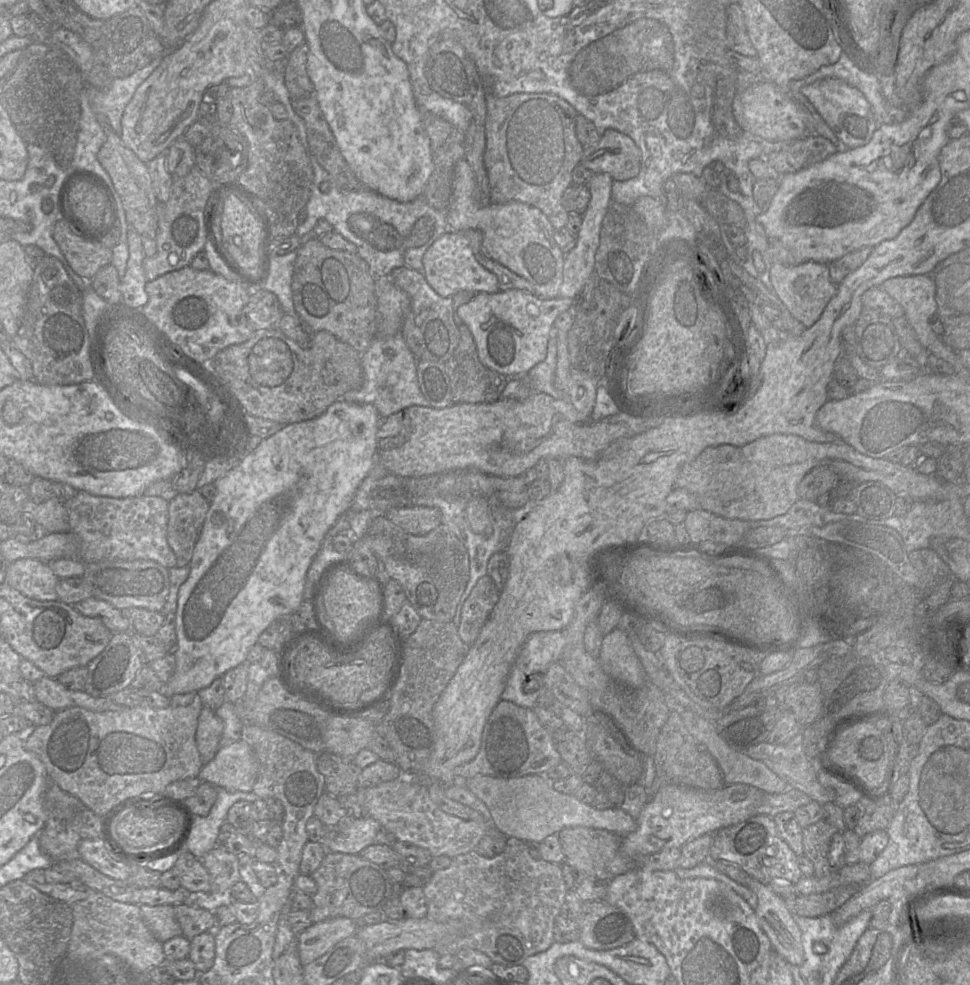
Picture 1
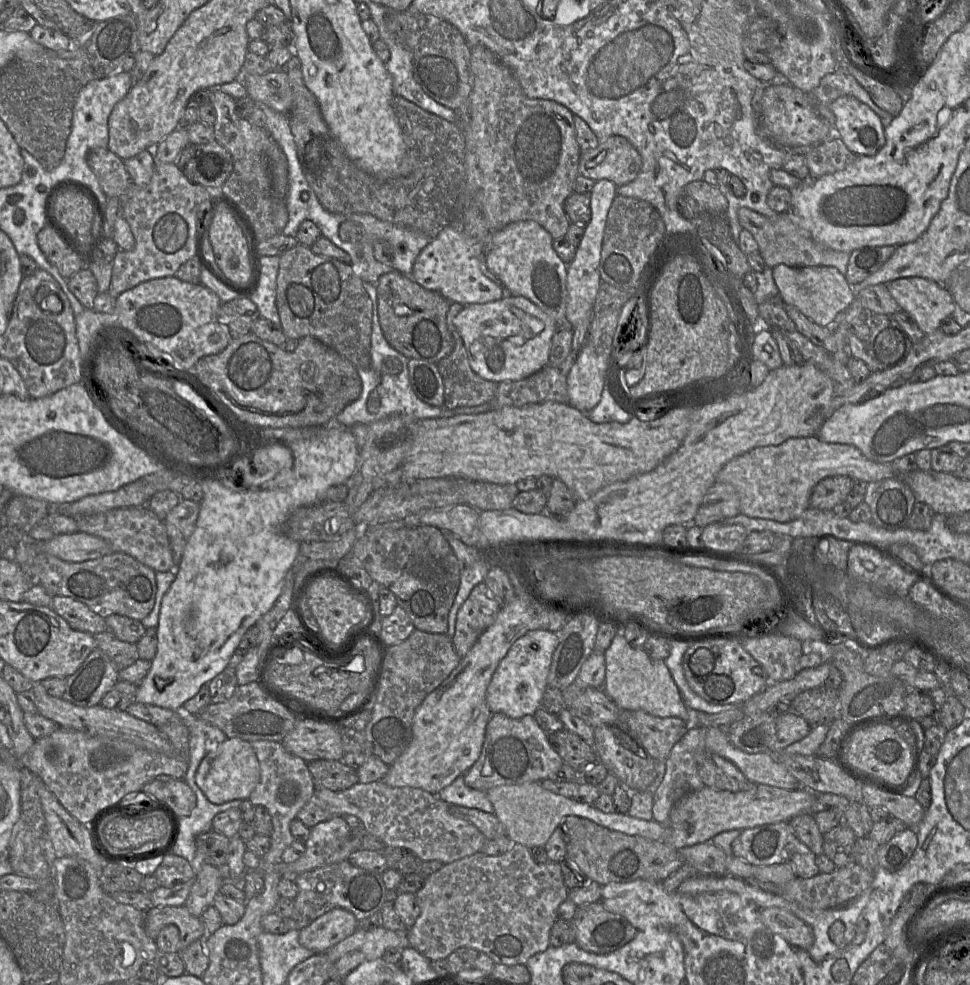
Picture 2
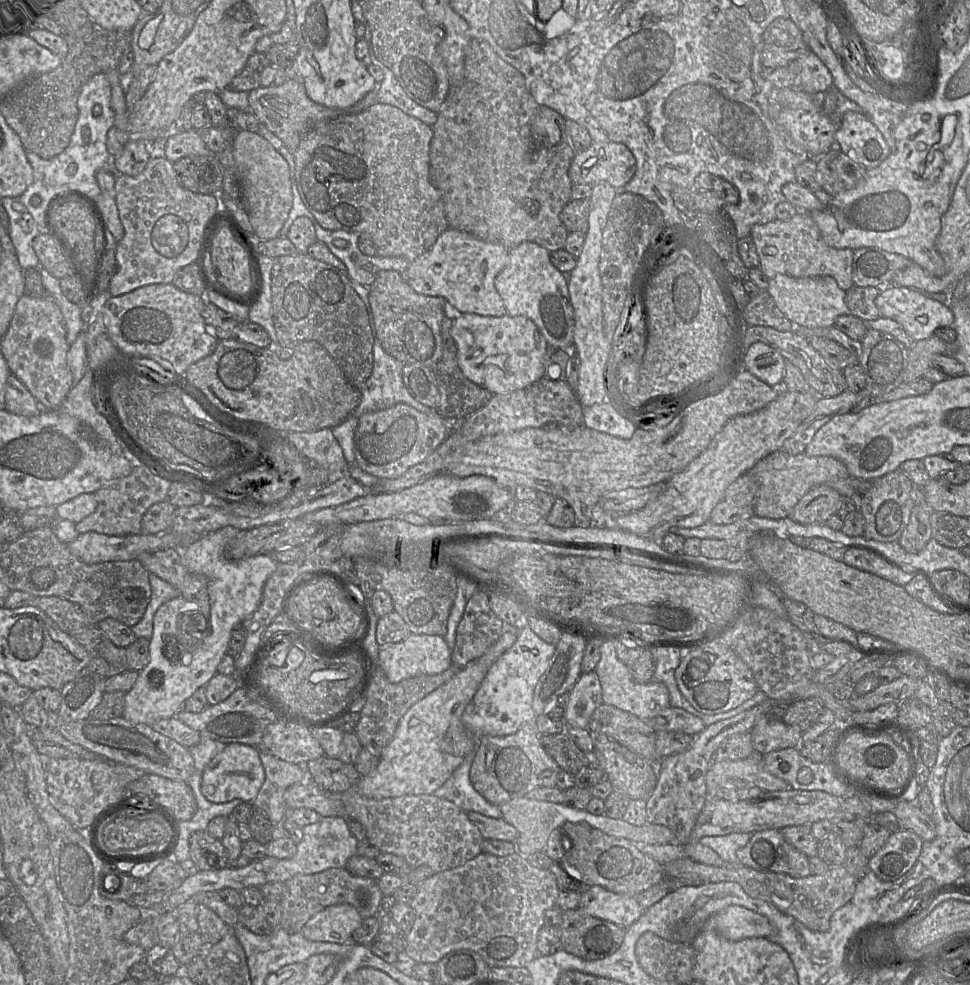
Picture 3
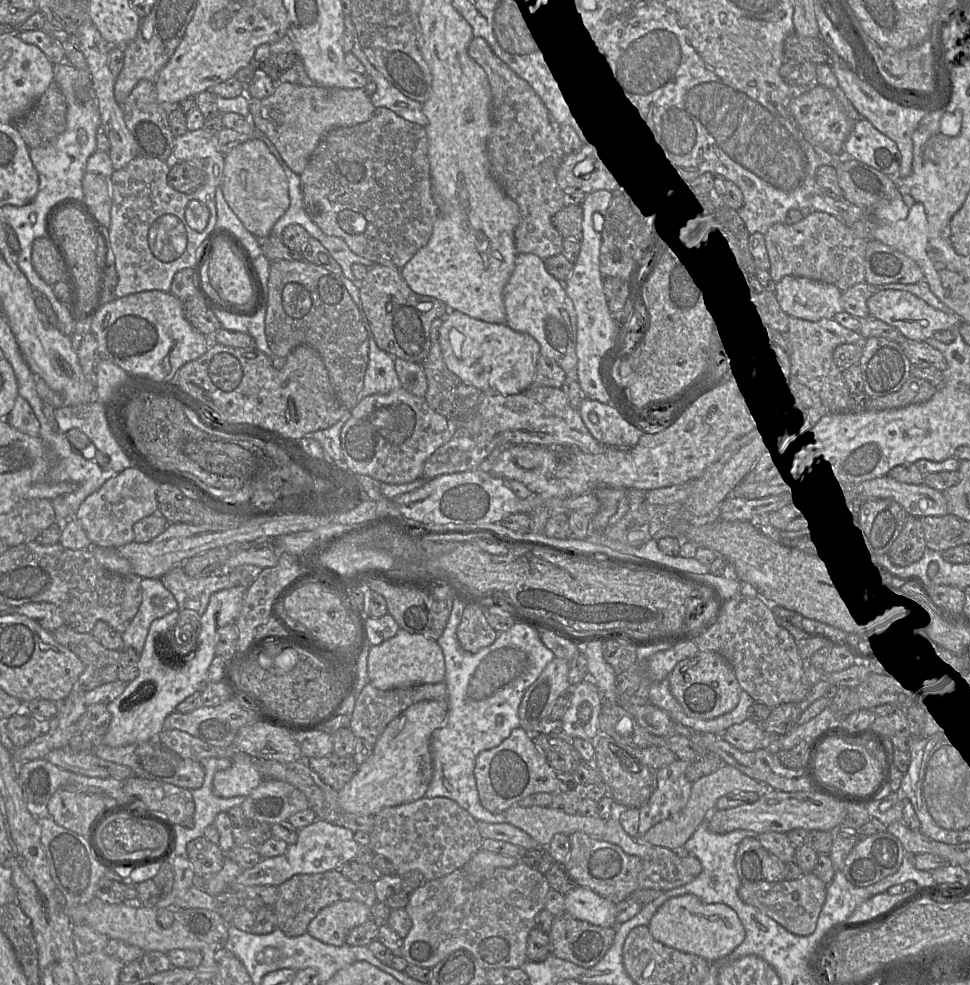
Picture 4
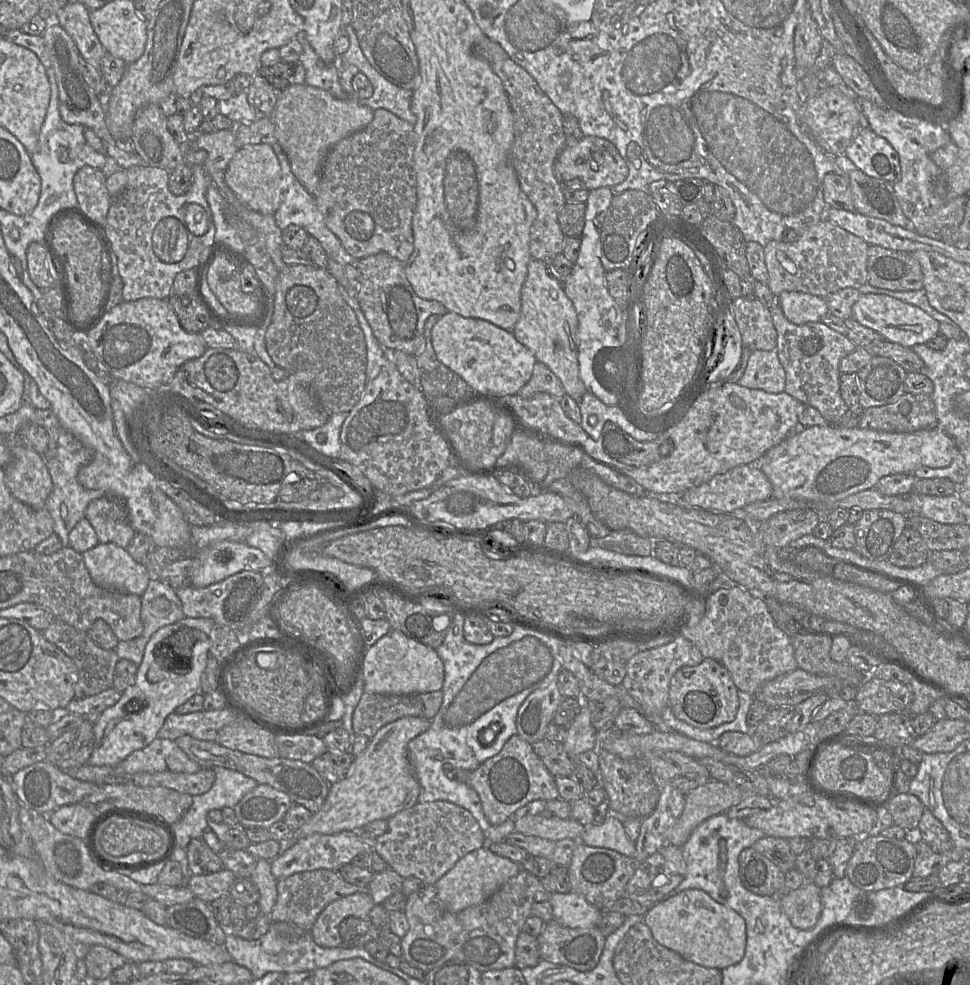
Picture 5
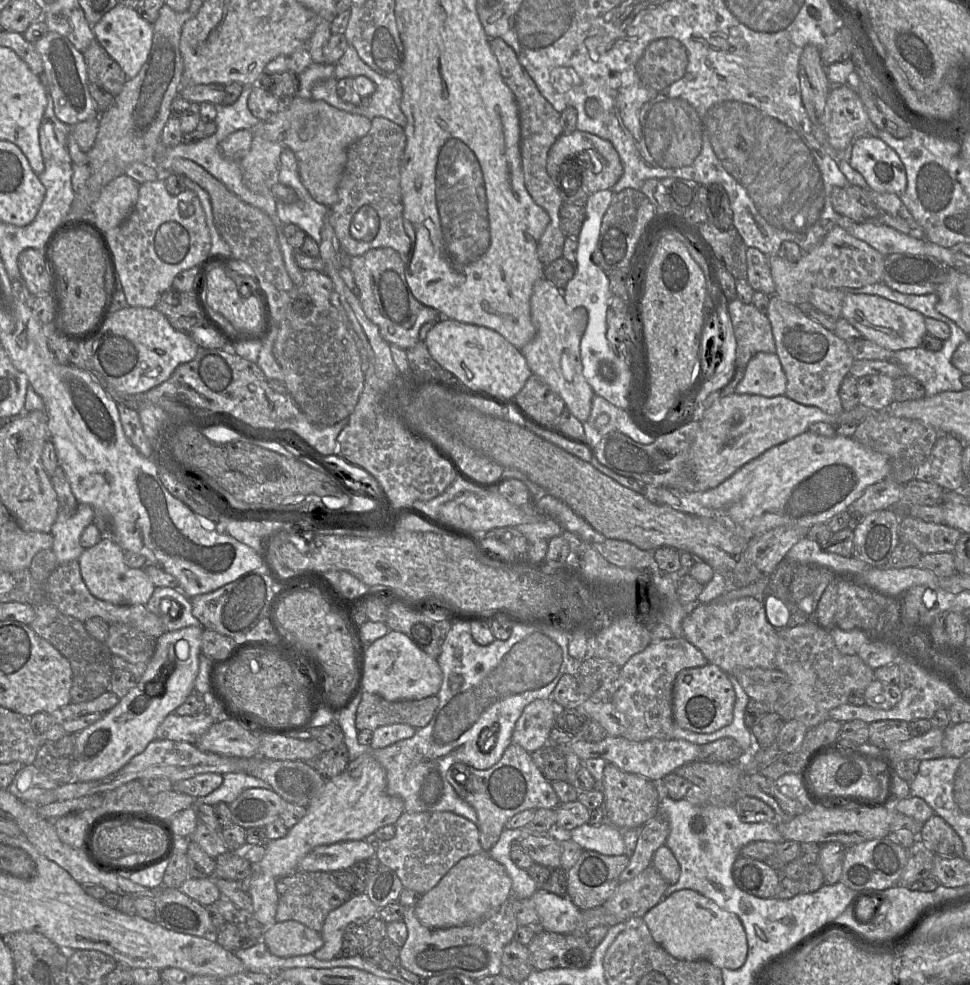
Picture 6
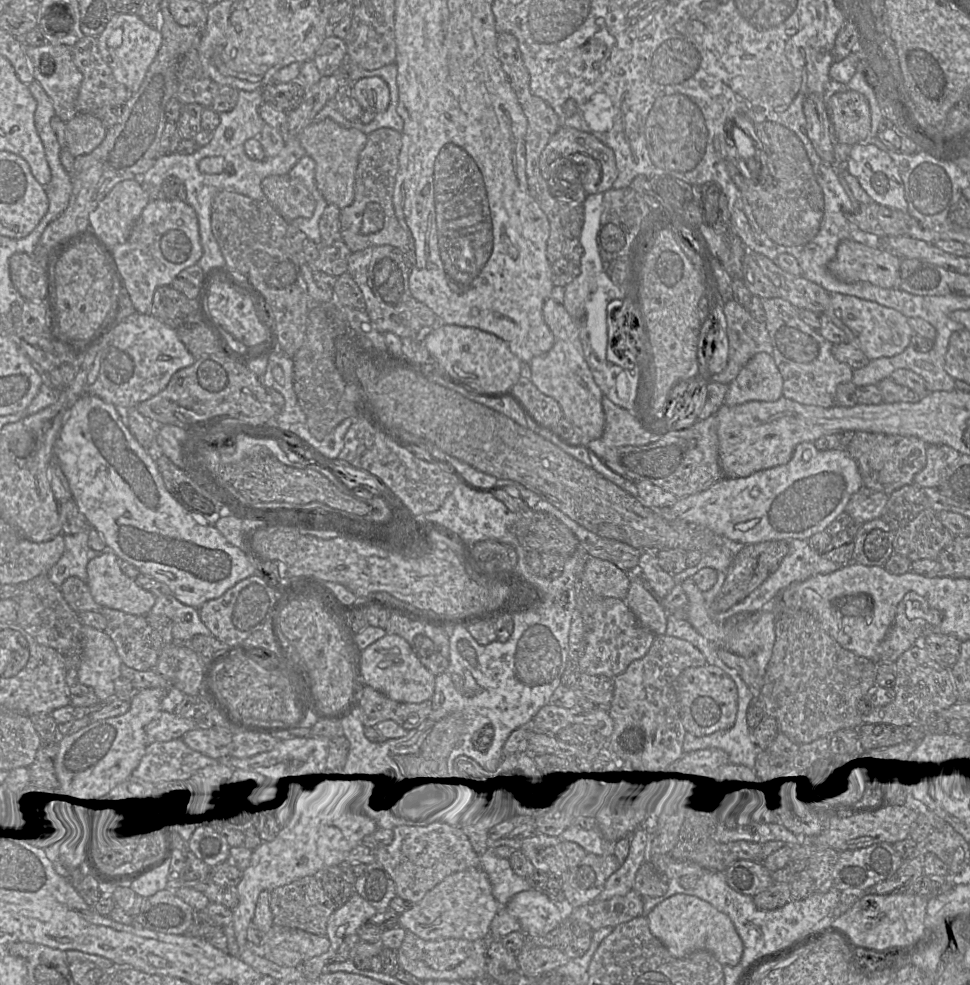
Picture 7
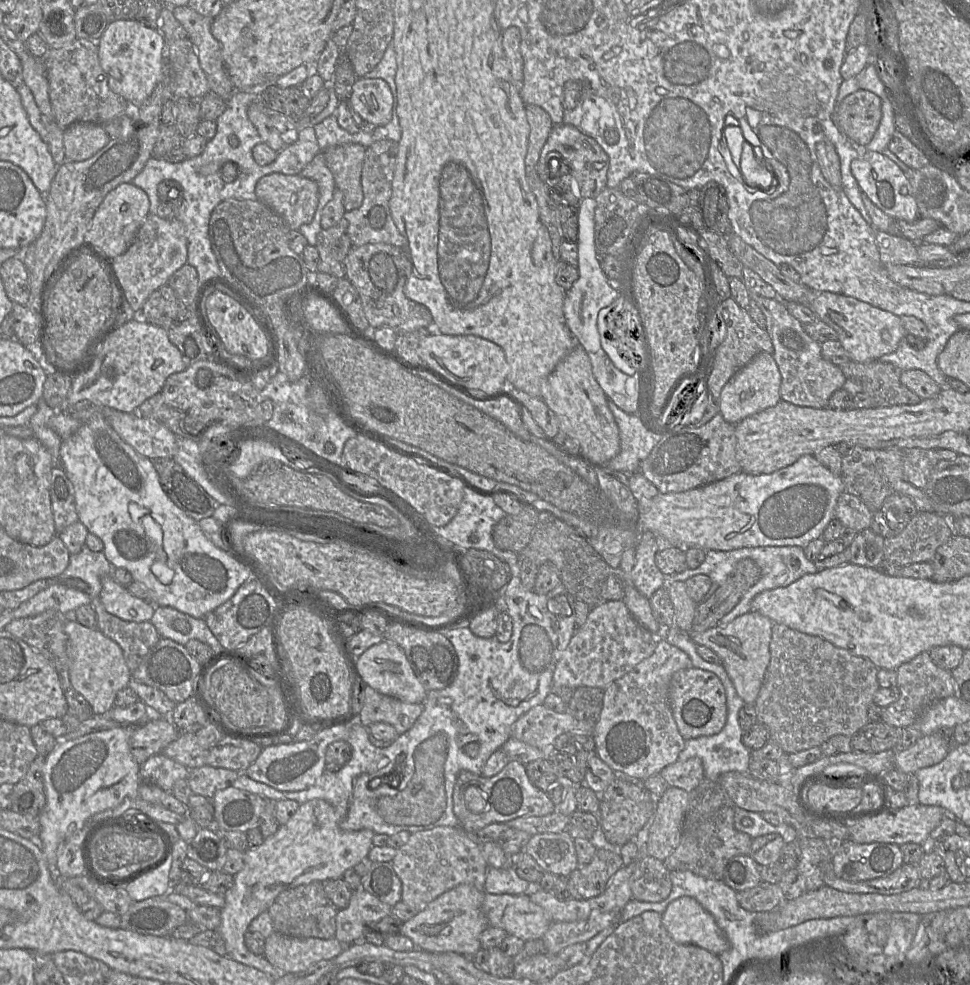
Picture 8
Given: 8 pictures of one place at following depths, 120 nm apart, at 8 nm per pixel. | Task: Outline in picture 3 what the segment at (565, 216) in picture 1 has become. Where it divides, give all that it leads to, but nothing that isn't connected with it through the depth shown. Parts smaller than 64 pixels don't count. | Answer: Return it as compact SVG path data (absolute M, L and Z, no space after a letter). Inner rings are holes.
M470 39L465 54L465 80L460 86L451 86L431 127L431 180L442 195L451 228L508 248L524 241L534 242L549 252L564 248L568 231L559 215L571 200L572 182L568 171L575 156L565 119L548 106L538 104L528 90L524 76L503 61L486 41Z

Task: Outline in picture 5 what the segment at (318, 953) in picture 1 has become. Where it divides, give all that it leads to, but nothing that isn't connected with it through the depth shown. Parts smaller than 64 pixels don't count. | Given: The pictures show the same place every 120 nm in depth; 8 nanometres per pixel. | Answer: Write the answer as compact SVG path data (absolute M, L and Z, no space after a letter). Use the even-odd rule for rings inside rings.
M355 893L335 900L319 914L309 933L314 942L321 947L340 947L341 922L347 917L368 919L374 905L368 893Z

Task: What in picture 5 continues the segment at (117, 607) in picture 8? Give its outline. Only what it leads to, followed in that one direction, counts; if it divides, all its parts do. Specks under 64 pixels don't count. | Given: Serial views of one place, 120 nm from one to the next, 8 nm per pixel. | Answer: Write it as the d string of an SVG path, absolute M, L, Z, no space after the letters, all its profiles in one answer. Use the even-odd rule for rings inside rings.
M112 542L98 543L82 555L93 582L107 590L136 594L141 597L152 578L144 563L135 561L126 549Z

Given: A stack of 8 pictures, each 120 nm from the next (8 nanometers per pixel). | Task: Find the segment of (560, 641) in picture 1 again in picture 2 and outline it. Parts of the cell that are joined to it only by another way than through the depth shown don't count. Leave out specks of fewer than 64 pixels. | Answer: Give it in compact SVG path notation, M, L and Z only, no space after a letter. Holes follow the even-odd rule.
M530 630L518 638L498 664L486 691L486 702L493 713L502 713L514 719L533 715L541 706L547 688L552 655L559 642L557 633Z

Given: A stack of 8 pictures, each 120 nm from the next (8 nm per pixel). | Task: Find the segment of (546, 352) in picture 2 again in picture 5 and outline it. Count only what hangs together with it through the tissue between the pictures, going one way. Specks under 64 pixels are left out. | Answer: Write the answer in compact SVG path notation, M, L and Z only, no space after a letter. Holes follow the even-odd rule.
M454 312L440 316L431 331L437 359L459 375L476 392L502 397L518 394L530 380L536 357L518 342L511 331L478 318L465 318Z

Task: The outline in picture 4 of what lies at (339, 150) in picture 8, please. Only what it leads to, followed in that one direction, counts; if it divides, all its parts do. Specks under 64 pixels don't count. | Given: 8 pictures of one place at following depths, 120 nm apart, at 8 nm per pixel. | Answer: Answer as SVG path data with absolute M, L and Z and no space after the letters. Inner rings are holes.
M277 82L272 95L249 100L249 119L255 129L275 145L288 167L300 175L321 138L333 129L368 121L375 107L364 88L305 87L298 83Z

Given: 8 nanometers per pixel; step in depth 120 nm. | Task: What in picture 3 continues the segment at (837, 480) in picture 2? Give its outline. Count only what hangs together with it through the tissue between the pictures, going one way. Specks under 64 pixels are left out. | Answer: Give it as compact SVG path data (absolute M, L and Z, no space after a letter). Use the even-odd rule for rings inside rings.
M828 485L808 491L794 506L788 517L801 524L825 523L842 505L841 494Z

